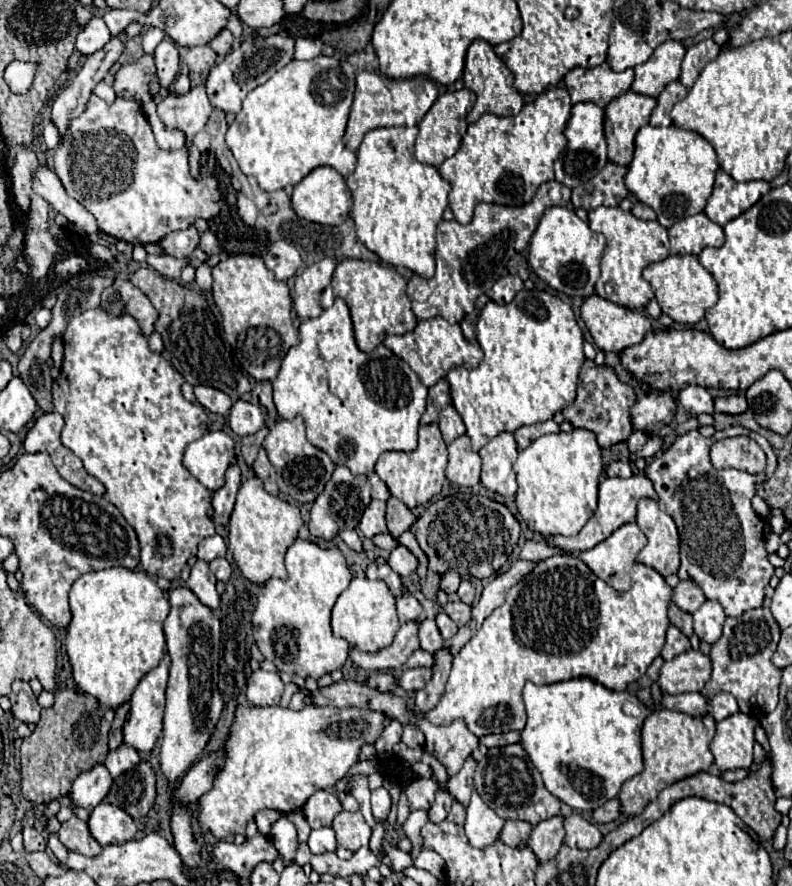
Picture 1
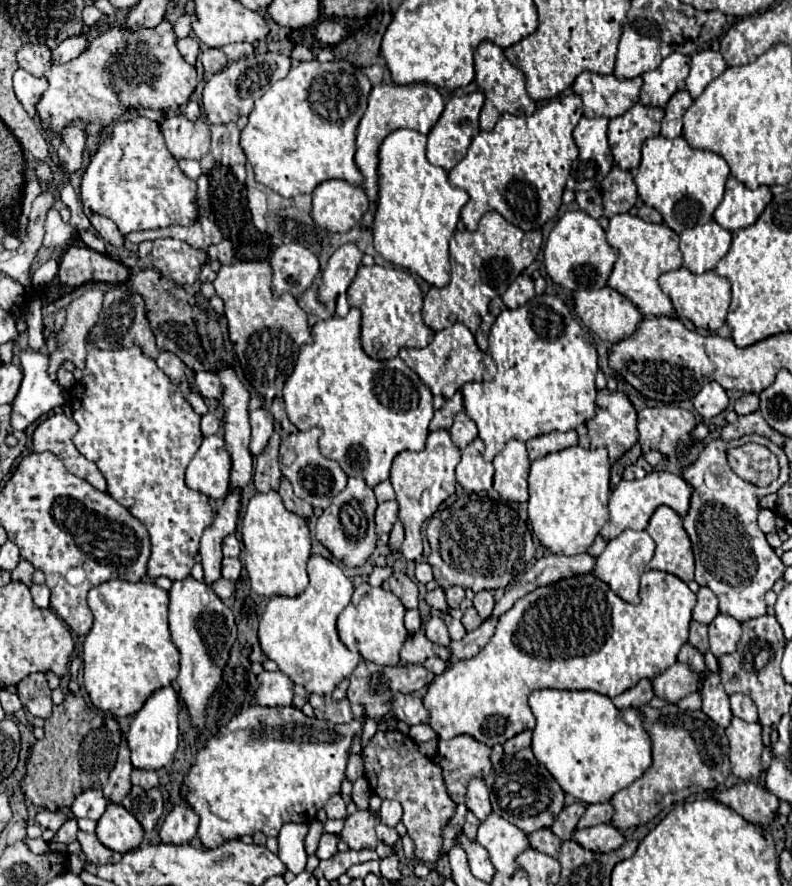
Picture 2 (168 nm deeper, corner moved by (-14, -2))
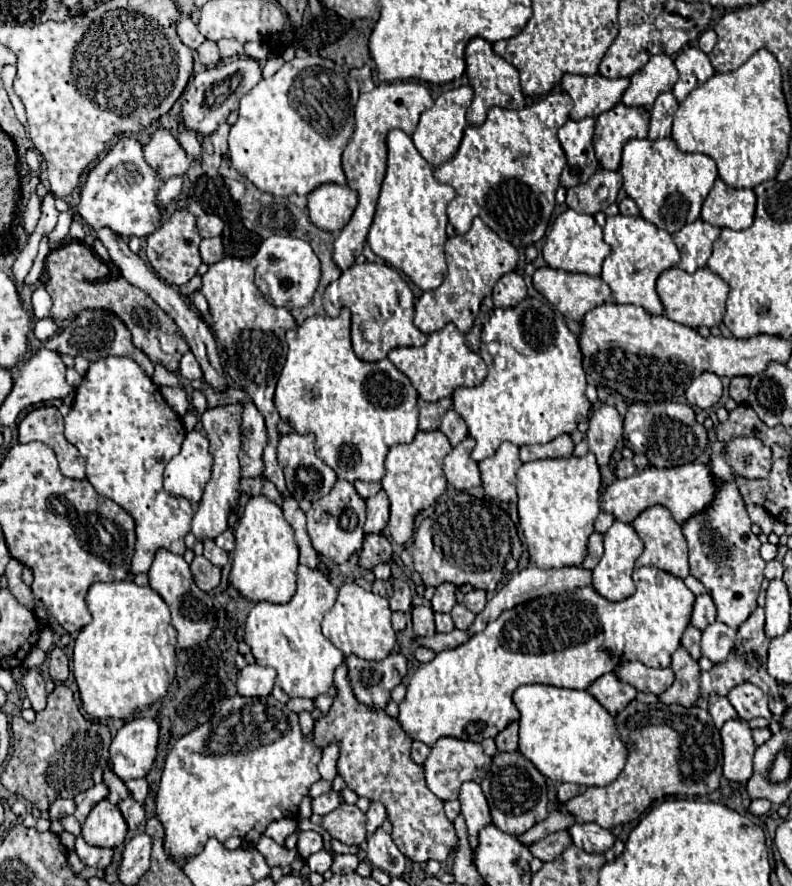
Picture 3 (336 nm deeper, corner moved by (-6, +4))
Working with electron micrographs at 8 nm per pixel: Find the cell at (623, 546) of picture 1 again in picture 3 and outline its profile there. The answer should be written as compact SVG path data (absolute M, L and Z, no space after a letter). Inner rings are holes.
M615 521L609 527L609 531L603 535L603 543L605 543L605 553L601 561L597 563L597 567L593 569L593 587L599 595L603 595L609 601L623 601L635 593L631 573L633 573L637 557L643 553L643 541L631 525Z

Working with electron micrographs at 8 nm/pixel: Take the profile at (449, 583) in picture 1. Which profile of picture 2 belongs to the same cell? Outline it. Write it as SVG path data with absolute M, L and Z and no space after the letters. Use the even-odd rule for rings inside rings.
M449 587L449 589L445 589L445 595L447 595L449 607L457 609L459 603L465 599L465 589L463 587Z

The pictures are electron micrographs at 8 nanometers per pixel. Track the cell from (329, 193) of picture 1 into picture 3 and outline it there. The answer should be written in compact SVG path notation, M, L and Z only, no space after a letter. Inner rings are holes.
M323 183L307 195L311 221L325 231L341 231L351 219L359 195L347 185Z

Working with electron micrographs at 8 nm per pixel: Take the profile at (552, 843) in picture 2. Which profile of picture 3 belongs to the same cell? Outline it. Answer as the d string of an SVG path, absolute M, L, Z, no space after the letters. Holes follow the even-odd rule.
M557 831L543 837L543 841L537 841L535 845L531 845L529 851L533 857L541 861L555 861L567 845L571 845L571 835L567 831Z

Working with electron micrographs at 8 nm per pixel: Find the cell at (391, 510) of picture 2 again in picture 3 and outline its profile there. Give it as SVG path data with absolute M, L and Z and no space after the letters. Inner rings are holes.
M385 491L367 499L367 523L365 533L381 533L389 521L389 499Z

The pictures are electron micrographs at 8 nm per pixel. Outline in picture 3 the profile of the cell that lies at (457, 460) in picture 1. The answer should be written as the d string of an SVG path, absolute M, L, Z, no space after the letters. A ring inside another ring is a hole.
M467 437L459 445L455 445L453 451L443 459L443 473L447 481L459 491L467 491L471 487L481 485L479 467L471 459L473 447L475 447L475 439Z

